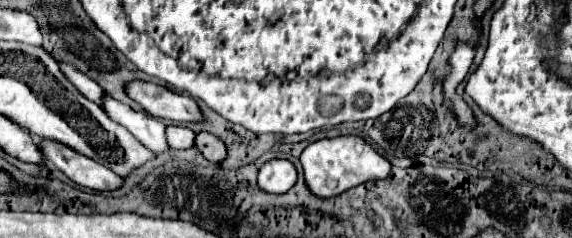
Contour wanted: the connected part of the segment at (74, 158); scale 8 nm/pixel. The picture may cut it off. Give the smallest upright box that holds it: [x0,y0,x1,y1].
[35,137,123,191]

